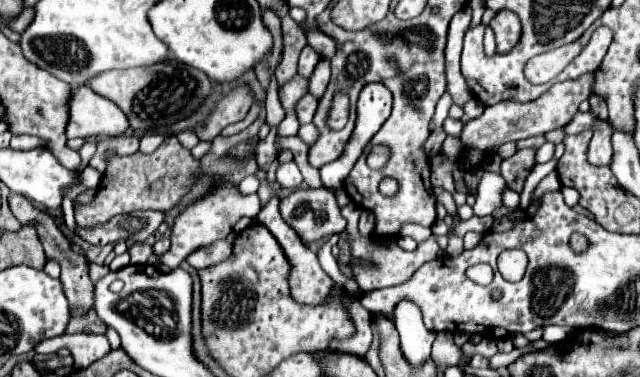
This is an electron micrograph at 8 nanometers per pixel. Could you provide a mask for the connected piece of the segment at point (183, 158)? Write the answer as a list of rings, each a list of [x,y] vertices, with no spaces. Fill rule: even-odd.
[[[173,135],[167,137],[151,155],[143,155],[141,151],[129,157],[115,155],[113,159],[109,159],[109,165],[93,201],[87,205],[75,203],[75,221],[83,227],[93,227],[109,221],[113,215],[131,213],[139,209],[167,211],[175,207],[189,191],[197,171],[199,161],[195,161],[191,153]]]

